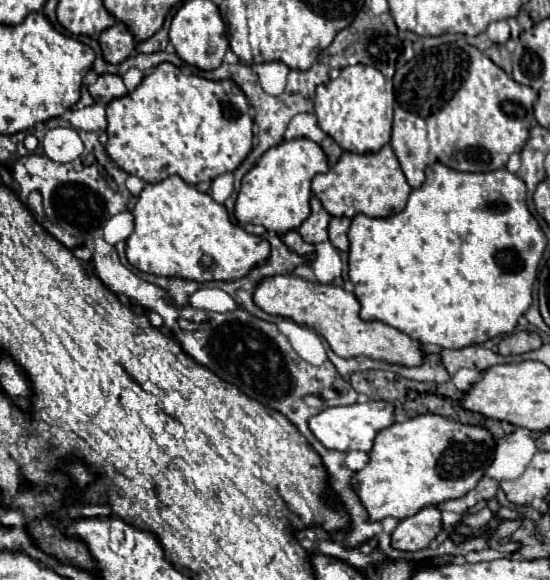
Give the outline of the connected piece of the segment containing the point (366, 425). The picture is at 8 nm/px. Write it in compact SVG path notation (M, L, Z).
M367 401L367 403L353 403L345 407L329 407L315 415L309 421L311 431L315 437L327 447L327 449L337 449L337 451L371 451L375 435L389 427L395 417L395 405L387 401Z

